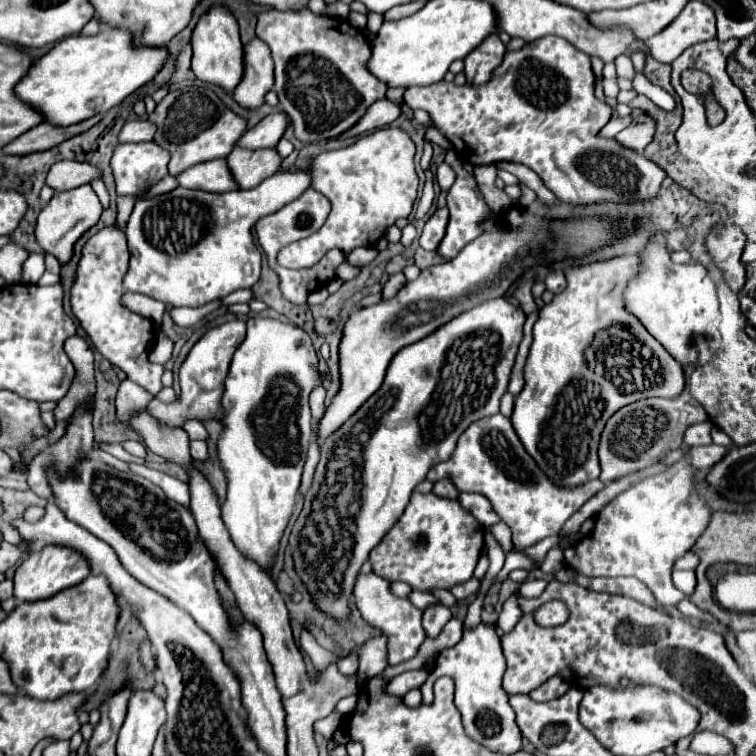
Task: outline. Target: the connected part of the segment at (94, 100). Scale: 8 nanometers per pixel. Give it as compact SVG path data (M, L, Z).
M102 29L94 37L72 35L58 41L44 57L36 59L28 73L16 83L14 93L18 99L34 107L44 123L58 123L68 127L122 103L130 93L148 83L164 65L166 49L132 47L130 33L120 29Z

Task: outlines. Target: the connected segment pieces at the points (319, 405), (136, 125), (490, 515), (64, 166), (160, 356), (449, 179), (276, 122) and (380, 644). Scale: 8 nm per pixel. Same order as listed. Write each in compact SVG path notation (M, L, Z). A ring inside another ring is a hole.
M320 385L320 387L316 387L316 389L310 393L312 423L316 423L316 421L322 417L322 413L324 413L324 395L326 395L326 391L324 391L324 387L322 387L322 385Z
M136 119L136 121L126 121L122 125L122 131L118 133L120 143L140 143L140 141L152 141L156 127L150 121Z
M460 493L458 495L458 503L466 511L470 511L480 521L480 525L484 525L484 527L498 523L498 515L492 511L490 501L486 497L476 495L476 493Z
M58 161L54 167L48 171L46 185L52 187L56 193L70 191L78 185L90 183L92 179L100 177L100 171L88 163L78 163L78 161Z
M160 331L158 333L158 339L156 339L156 345L154 345L152 353L150 353L150 361L164 365L172 357L172 349L174 349L172 341L166 337L166 333Z
M442 163L442 165L438 167L436 181L438 181L438 185L440 185L440 189L442 189L442 191L448 191L448 189L450 189L450 185L454 183L454 171L450 169L450 165Z
M274 113L264 117L258 125L242 133L242 139L238 139L238 147L250 147L250 149L262 149L262 147L276 147L282 133L286 129L286 115Z
M376 635L356 649L360 653L358 675L360 675L360 679L364 679L364 683L368 679L372 679L374 675L382 673L388 667L388 647L386 647L386 643L388 643L386 635Z

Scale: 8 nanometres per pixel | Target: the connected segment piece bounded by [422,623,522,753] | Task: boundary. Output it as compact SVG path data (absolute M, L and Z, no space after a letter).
M480 623L476 629L470 631L464 629L462 639L452 649L446 649L438 655L432 675L422 685L422 703L430 703L434 699L432 693L434 681L442 675L450 675L456 683L454 705L462 715L462 725L466 735L490 751L516 753L520 749L522 735L514 721L514 711L508 703L508 695L502 689L504 671L506 671L506 657L502 655L500 637L496 635L496 631L486 623Z

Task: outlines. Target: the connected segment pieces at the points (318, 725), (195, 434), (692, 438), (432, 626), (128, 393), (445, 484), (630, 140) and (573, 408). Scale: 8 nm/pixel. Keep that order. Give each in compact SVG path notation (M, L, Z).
M334 712L323 719L317 720L314 724L314 730L316 733L330 739L336 730L343 725L343 721L343 715Z
M188 419L184 425L182 425L182 429L188 433L188 437L190 439L206 439L206 429L202 427L202 423L198 423L198 421L192 421L192 419Z
M710 421L692 425L684 433L684 443L686 445L710 445L710 431L712 431L712 423Z
M430 605L430 607L426 607L424 613L422 613L422 625L426 627L428 637L436 637L442 631L442 627L448 623L450 617L452 617L452 613L444 605Z
M124 379L124 381L120 383L118 395L116 395L118 419L120 419L122 423L126 423L126 419L128 419L132 413L142 411L142 409L150 403L150 399L152 399L152 395L150 395L144 387L136 385L136 383L130 381L130 379Z
M444 479L444 481L436 481L434 483L434 489L432 493L436 493L438 497L448 497L448 499L456 499L458 495L458 489L452 485L450 479Z
M644 113L644 115L640 115L640 117L636 117L630 127L626 127L624 131L620 131L620 133L614 137L614 141L618 141L622 147L636 149L638 153L644 155L644 149L646 149L646 145L652 141L654 131L656 131L654 121Z
M634 255L568 267L566 289L538 311L534 343L524 367L526 383L514 401L510 421L530 457L536 459L540 471L558 487L574 489L600 475L596 455L600 433L606 419L620 407L644 397L676 397L684 389L682 365L624 309L622 291L636 271L638 257Z

